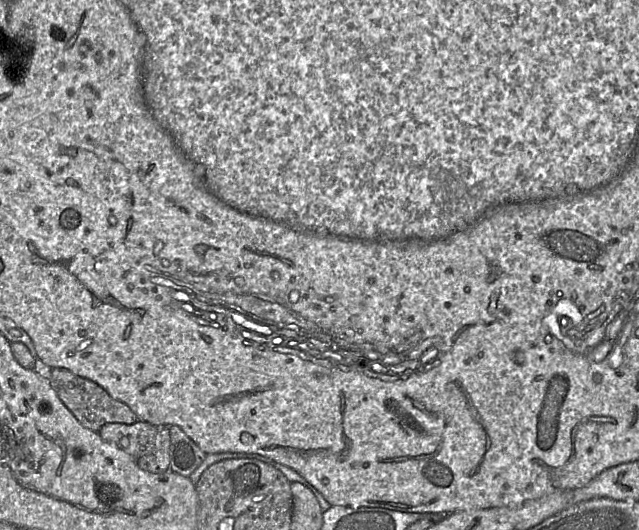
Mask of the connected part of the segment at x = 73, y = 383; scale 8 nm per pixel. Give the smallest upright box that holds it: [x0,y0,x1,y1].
[49,368,138,432]

